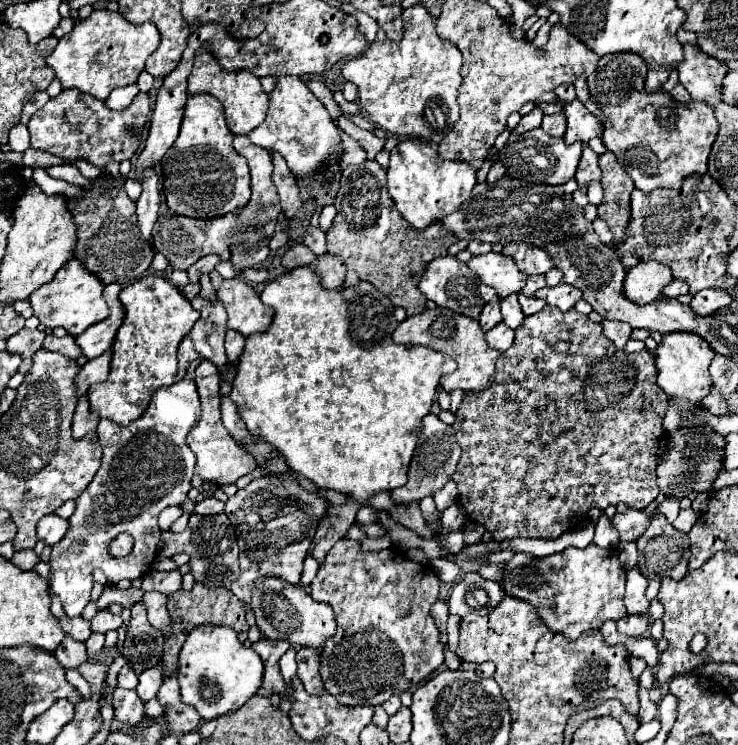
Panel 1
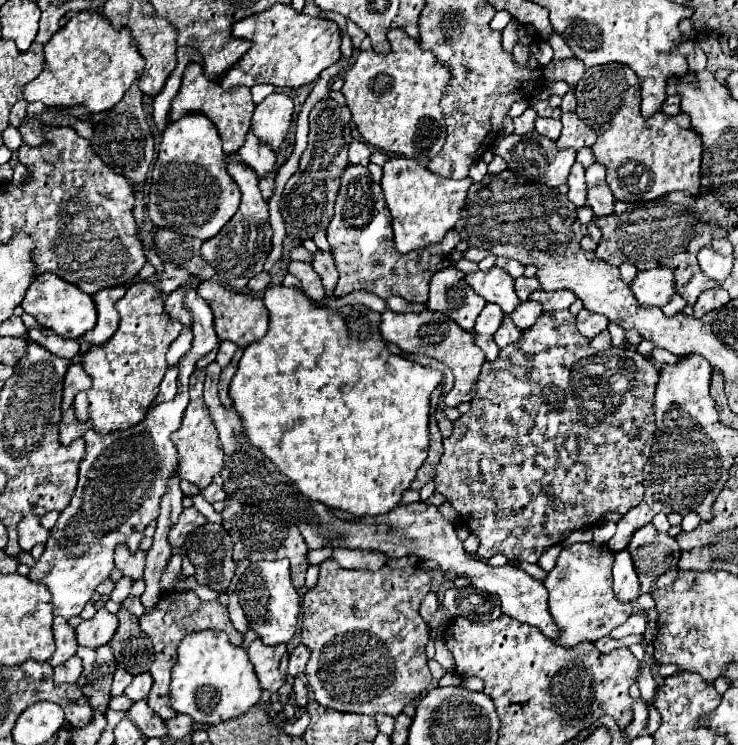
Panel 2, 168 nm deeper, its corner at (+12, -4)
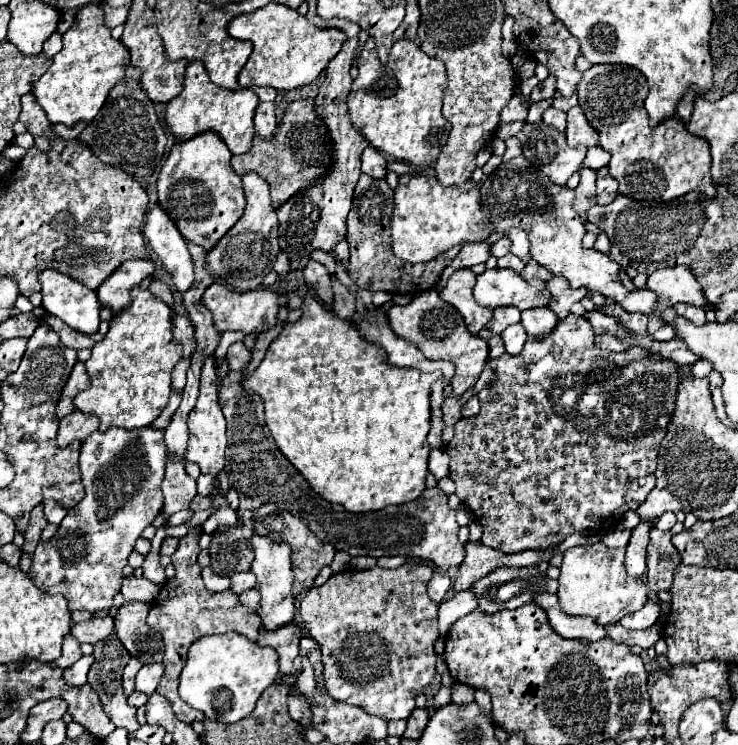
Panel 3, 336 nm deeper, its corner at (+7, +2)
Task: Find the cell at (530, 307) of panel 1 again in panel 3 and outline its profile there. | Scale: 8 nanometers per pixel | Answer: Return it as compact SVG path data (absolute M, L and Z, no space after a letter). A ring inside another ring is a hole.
M547 306L545 308L523 310L523 316L521 316L521 324L523 324L525 332L529 336L535 336L535 338L541 338L541 336L551 334L555 330L557 322L559 322L557 316Z

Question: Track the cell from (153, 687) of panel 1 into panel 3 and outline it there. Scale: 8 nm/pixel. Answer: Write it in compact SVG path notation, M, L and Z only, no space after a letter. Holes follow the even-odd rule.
M147 664L147 666L143 666L143 668L137 672L135 690L151 696L151 694L155 692L155 688L159 686L161 676L163 676L163 664Z

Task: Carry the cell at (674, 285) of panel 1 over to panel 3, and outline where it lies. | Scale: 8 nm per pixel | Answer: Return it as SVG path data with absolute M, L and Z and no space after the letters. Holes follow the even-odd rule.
M681 304L681 306L673 306L673 308L675 308L677 316L687 318L687 320L689 320L689 322L693 322L695 326L703 326L703 324L707 322L705 312L703 312L701 308L697 308L697 306L685 306L685 304Z

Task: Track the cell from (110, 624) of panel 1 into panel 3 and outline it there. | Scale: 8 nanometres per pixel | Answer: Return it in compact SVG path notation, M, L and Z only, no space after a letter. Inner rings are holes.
M93 616L85 622L73 624L71 634L79 640L79 642L89 642L95 644L101 638L107 638L109 634L113 634L113 618L111 616Z

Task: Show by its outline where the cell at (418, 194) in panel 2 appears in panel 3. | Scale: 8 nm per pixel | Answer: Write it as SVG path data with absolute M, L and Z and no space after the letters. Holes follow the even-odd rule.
M399 176L399 188L395 190L393 198L393 214L391 214L391 242L393 242L393 252L397 258L417 264L417 262L429 262L441 252L461 244L475 244L475 242L485 242L491 236L493 224L485 218L481 212L481 194L479 194L479 184L477 182L463 182L461 186L451 186L445 188L437 178L427 178L427 176Z

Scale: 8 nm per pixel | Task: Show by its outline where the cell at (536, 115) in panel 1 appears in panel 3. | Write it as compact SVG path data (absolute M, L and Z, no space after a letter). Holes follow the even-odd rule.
M541 100L541 102L535 102L535 104L531 104L531 108L529 108L529 116L527 116L527 122L541 122L541 116L543 116L543 112L551 106L551 102L553 100Z

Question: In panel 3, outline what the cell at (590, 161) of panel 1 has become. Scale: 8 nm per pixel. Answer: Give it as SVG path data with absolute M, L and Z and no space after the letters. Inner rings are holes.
M583 168L581 170L581 182L575 188L575 204L573 204L573 210L577 214L583 214L591 206L595 206L595 204L597 204L597 198L595 198L595 172L589 170L589 168Z

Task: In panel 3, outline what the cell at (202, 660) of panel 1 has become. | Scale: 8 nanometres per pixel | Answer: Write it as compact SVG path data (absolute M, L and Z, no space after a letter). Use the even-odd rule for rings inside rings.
M219 634L199 638L189 648L187 664L181 672L179 696L195 710L201 710L207 720L239 722L255 710L257 698L267 686L277 680L279 662L273 648L263 648L241 634Z

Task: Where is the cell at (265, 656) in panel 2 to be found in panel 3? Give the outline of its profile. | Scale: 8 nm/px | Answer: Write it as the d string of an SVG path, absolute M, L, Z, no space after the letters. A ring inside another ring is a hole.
M289 622L277 630L259 630L257 644L273 646L279 654L279 670L281 674L295 674L293 660L299 656L299 640L303 636L303 628L295 622Z

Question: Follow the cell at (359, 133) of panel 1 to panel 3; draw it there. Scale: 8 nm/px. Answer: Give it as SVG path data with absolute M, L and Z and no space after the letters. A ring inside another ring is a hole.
M367 146L363 150L361 160L363 160L363 172L369 174L371 178L385 178L387 176L387 160L381 152Z

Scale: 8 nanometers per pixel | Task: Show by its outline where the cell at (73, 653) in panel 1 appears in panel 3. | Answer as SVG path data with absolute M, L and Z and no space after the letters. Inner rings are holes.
M83 656L79 658L73 666L63 670L63 678L69 686L83 686L87 682L87 672L93 664L93 656Z

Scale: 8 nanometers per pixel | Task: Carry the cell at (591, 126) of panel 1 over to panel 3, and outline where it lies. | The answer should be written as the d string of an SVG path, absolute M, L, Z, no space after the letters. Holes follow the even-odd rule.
M575 106L567 112L567 144L571 148L575 146L597 146L599 144L599 134L593 130L593 126L587 122L581 106Z

